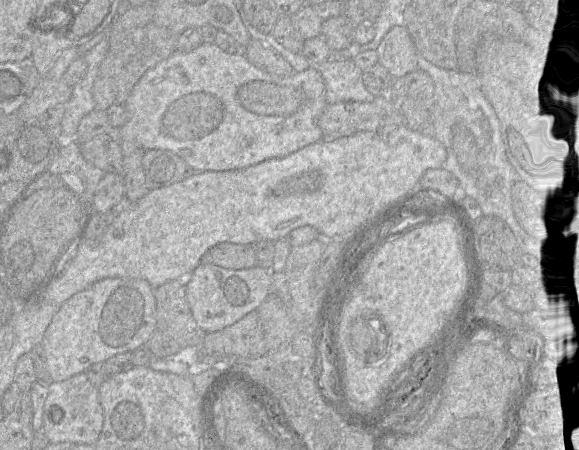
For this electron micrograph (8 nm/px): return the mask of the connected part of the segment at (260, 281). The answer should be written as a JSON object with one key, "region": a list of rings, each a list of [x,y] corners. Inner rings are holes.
{"region":[[[200,263],[185,278],[185,294],[192,315],[206,333],[221,330],[256,310],[271,292],[270,268],[256,265],[250,268],[226,269],[215,264]]]}

